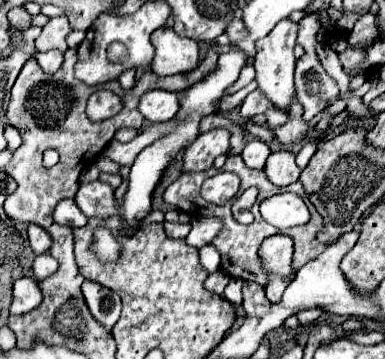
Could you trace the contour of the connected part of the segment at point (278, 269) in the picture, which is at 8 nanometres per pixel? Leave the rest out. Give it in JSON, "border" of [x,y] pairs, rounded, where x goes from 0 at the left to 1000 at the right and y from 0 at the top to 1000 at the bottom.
{"border":[[[735,649],[694,660],[673,694],[673,710],[683,716],[683,733],[699,755],[699,788],[688,799],[688,816],[704,844],[725,844],[740,799],[751,794],[751,783],[735,783],[735,772],[756,766],[756,705],[761,671]]]}

